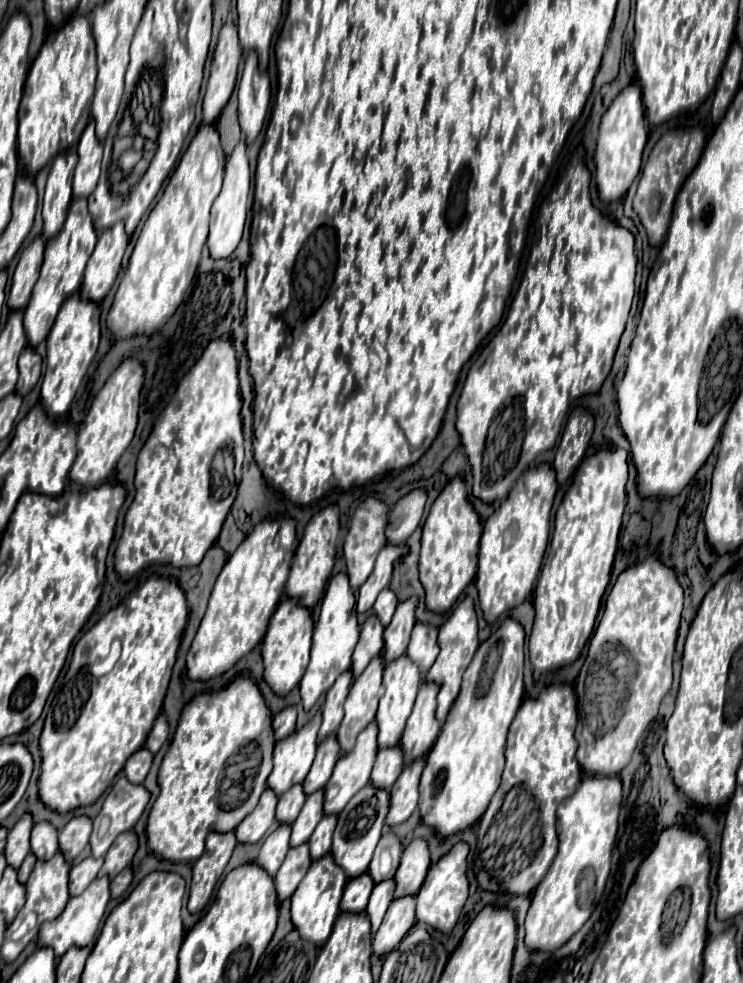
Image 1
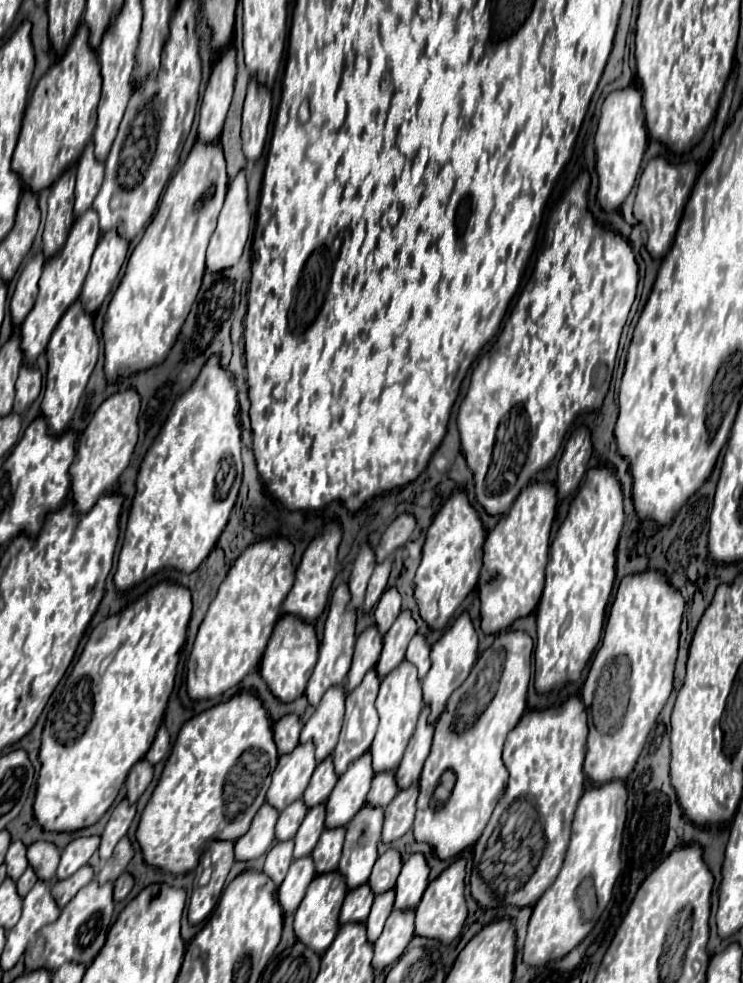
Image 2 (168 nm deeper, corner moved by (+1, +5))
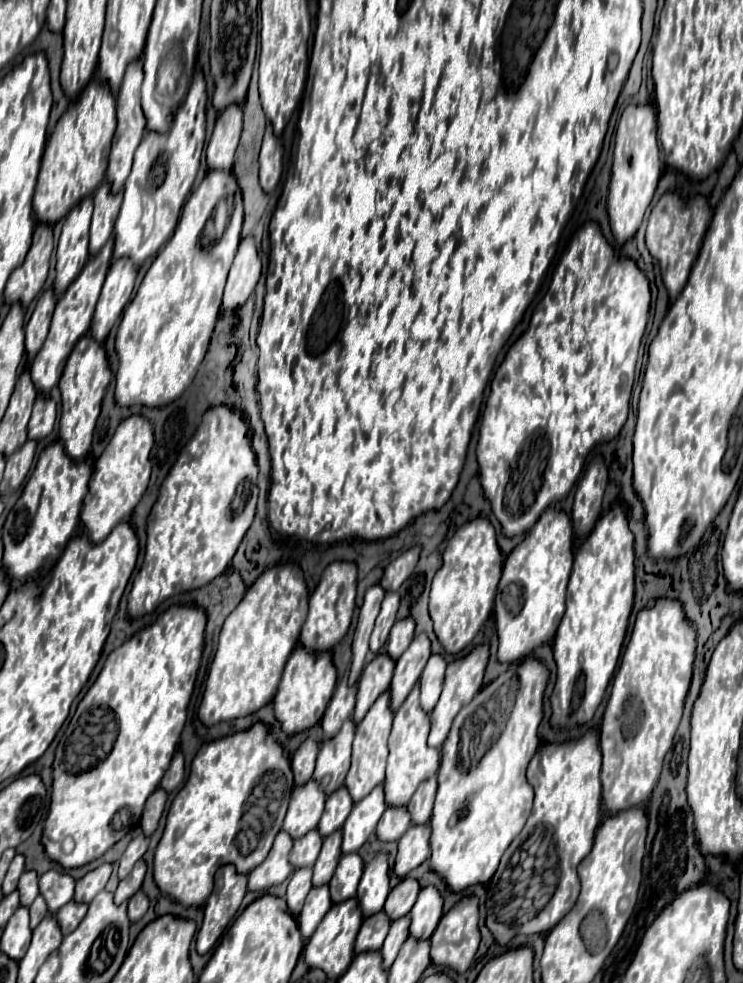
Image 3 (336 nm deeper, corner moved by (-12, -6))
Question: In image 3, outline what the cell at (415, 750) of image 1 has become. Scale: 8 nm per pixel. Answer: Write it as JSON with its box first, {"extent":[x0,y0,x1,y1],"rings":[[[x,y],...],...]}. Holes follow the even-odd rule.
{"extent":[408,778,436,824],"rings":[[[436,778],[426,780],[414,794],[414,798],[408,804],[408,812],[412,818],[412,824],[428,824],[432,818],[432,806],[434,806],[434,796],[436,796]]]}

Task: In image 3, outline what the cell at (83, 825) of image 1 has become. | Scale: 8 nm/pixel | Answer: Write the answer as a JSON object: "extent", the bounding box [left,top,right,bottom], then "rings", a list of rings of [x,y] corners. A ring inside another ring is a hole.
{"extent":[74,864,112,904],"rings":[[[102,864],[100,868],[88,872],[82,880],[76,882],[76,896],[74,896],[74,900],[78,904],[82,904],[82,902],[90,904],[94,900],[94,896],[104,890],[110,874],[112,874],[112,866],[110,864]]]}

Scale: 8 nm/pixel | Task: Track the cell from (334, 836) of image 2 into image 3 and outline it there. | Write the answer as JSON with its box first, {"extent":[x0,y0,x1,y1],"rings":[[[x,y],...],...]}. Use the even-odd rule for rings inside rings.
{"extent":[330,854,364,904],"rings":[[[346,854],[340,858],[338,870],[334,872],[334,878],[330,880],[330,896],[334,904],[340,904],[356,896],[362,870],[364,870],[364,864],[358,854]]]}

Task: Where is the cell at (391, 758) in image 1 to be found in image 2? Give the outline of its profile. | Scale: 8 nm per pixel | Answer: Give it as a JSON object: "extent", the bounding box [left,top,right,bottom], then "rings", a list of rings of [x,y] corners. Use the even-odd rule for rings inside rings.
{"extent":[367,771,399,807],"rings":[[[381,771],[373,777],[371,791],[367,795],[367,803],[375,805],[375,807],[377,805],[385,807],[385,805],[389,805],[393,795],[397,795],[397,791],[399,791],[399,787],[395,781],[395,773],[393,771]]]}

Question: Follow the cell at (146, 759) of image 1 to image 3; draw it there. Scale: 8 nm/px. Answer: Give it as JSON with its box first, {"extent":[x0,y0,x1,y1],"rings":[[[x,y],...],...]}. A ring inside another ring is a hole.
{"extent":[142,788,168,838],"rings":[[[158,788],[150,798],[148,798],[148,802],[146,802],[146,810],[144,810],[144,814],[142,814],[142,830],[144,830],[144,834],[150,838],[154,832],[156,832],[156,828],[158,828],[158,822],[160,822],[160,818],[162,818],[162,814],[164,814],[164,808],[166,808],[166,800],[168,800],[168,794],[162,790],[162,788]]]}

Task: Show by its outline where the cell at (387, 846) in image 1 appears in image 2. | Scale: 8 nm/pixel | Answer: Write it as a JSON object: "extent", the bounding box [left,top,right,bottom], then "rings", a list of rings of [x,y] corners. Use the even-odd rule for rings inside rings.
{"extent":[369,847,401,895],"rings":[[[389,847],[383,855],[379,855],[379,859],[373,865],[371,877],[369,877],[369,887],[375,895],[379,895],[381,891],[393,889],[395,879],[401,871],[401,855],[397,849]]]}

